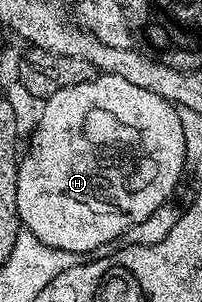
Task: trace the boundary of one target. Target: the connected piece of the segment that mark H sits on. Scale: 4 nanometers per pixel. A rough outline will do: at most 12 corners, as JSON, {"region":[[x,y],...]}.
{"region":[[120,76],[44,99],[17,216],[56,250],[185,174],[180,112]]}

